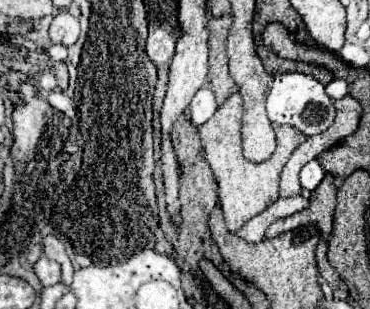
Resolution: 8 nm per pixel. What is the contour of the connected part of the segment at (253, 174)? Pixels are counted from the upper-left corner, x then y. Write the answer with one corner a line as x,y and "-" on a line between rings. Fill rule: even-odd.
233,94
225,100
225,104
221,108
217,108
213,118
209,118
199,128
205,160
209,162
213,176
219,184
219,206
223,210
225,224
231,232
237,232
245,222
249,222
253,216
261,214
265,208
269,208
269,204
273,204
279,198
277,190
279,190
281,168
285,166
285,162
293,154
293,150
307,140
307,136
303,132
299,132
297,128
277,124
275,126
277,148
275,148
273,156
261,164
253,164
253,162
245,160
243,152
241,152
241,132
239,132
241,116
243,116
241,94

